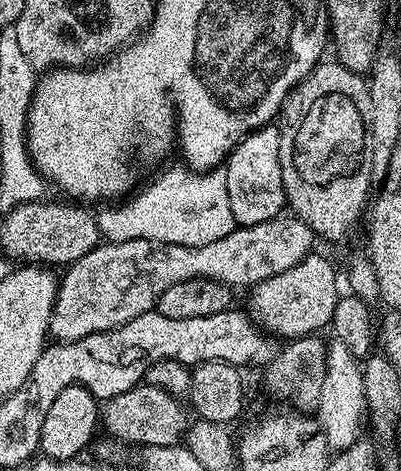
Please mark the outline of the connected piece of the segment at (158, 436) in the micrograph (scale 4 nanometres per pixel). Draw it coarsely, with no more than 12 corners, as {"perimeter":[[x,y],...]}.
{"perimeter":[[142,382],[106,399],[104,431],[138,446],[178,443],[188,411]]}

